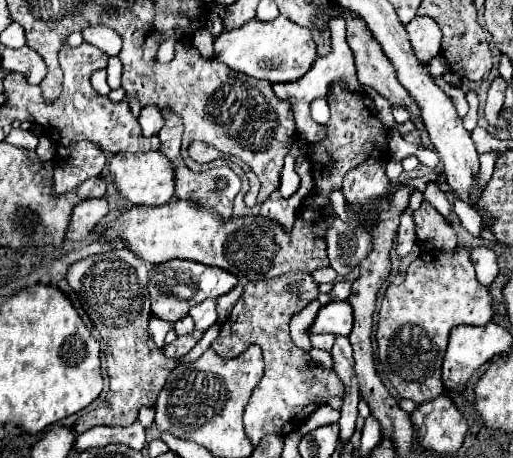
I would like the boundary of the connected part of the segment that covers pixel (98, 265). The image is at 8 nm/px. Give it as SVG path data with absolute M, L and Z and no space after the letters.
M111 249L107 253L73 263L69 267L67 281L77 291L79 301L87 317L91 319L91 325L103 337L107 369L111 377L111 387L105 403L99 403L97 409L81 415L75 423L75 431L81 433L81 427L95 425L127 427L137 419L143 405L155 405L159 389L163 389L167 381L167 373L177 365L175 359L165 357L157 349L147 331L151 319L145 285L147 263L139 257L133 257L133 253L129 253L127 249Z

